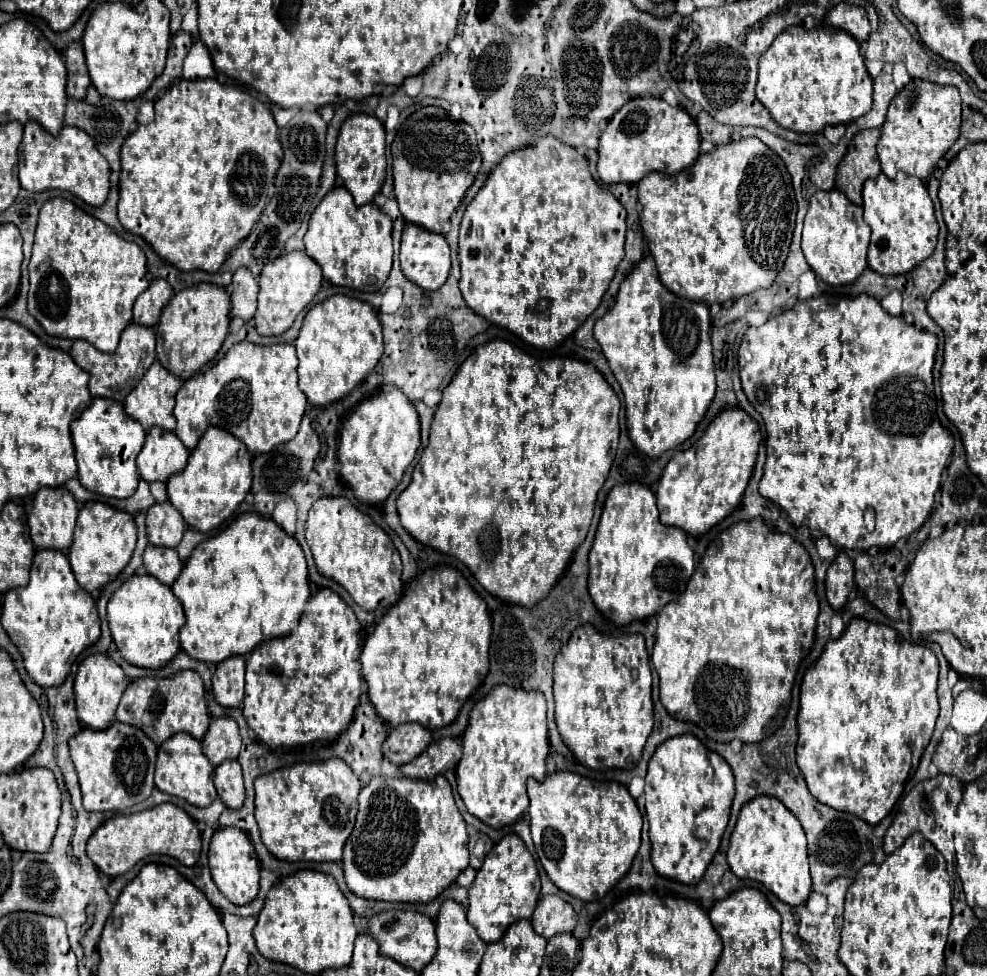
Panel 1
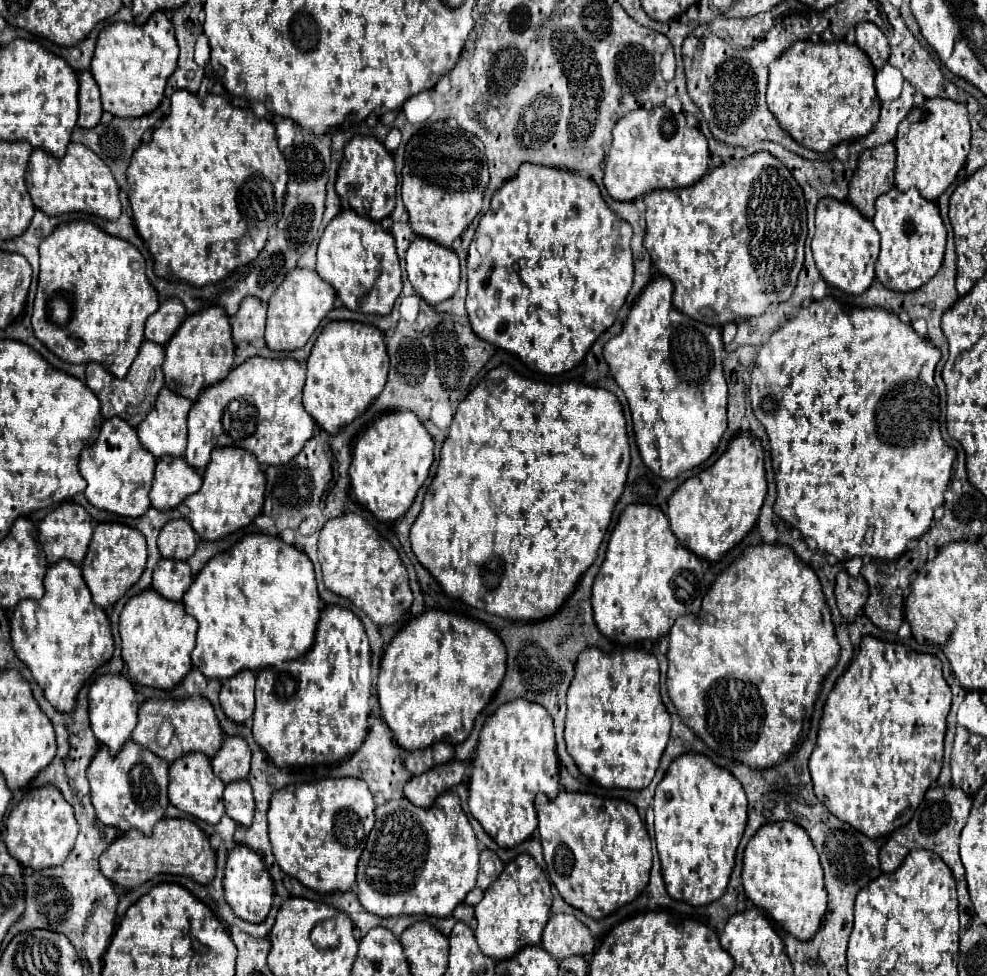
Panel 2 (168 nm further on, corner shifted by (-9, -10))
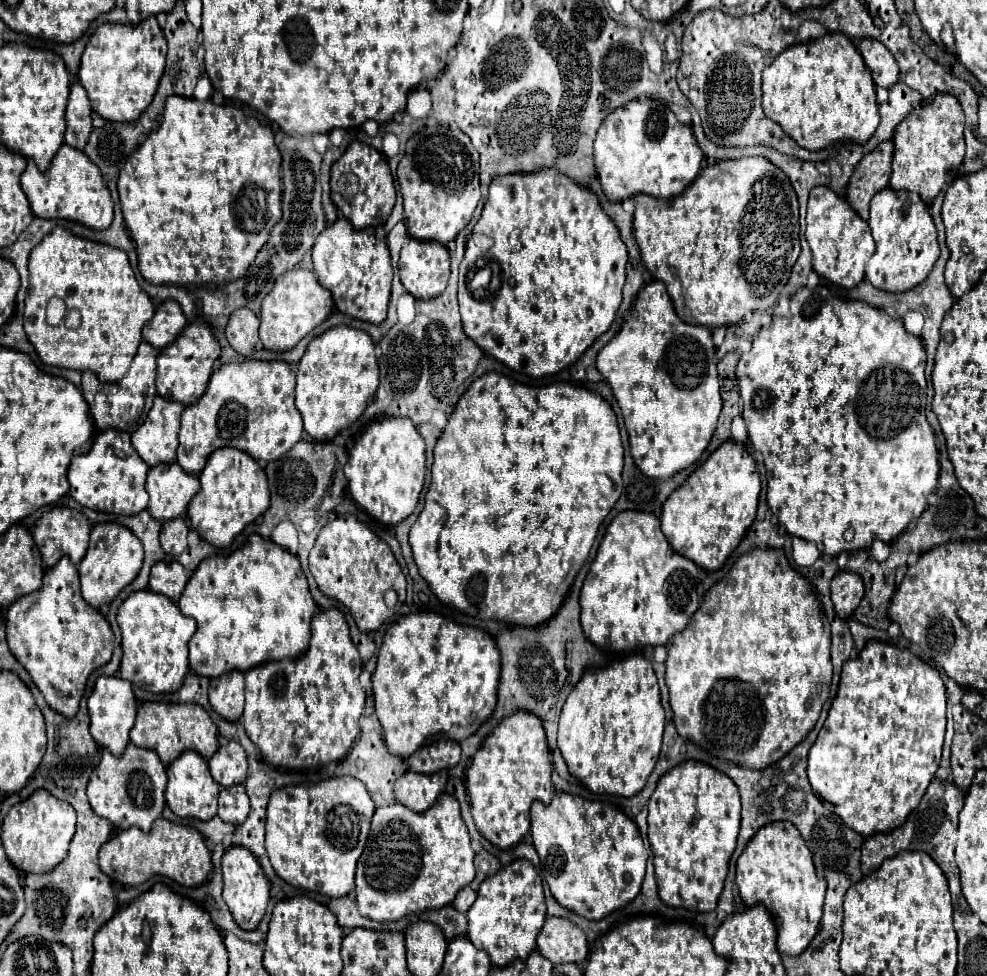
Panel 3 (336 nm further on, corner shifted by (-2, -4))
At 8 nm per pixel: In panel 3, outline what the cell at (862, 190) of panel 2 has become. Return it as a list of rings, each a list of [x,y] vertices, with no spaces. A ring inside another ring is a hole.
[[[892,141],[880,143],[872,153],[866,153],[862,157],[862,161],[856,165],[850,177],[846,199],[864,221],[868,221],[868,205],[874,193],[888,187],[892,173],[892,155],[894,143]]]

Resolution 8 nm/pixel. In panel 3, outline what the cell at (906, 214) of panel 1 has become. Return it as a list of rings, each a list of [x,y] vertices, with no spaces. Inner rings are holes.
[[[890,187],[876,193],[870,203],[868,225],[876,241],[876,253],[866,265],[868,283],[888,293],[902,293],[920,285],[940,257],[940,247],[930,209],[918,193],[894,191]]]

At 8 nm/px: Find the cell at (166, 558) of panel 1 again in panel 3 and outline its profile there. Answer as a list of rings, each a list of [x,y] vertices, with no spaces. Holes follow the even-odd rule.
[[[168,559],[168,561],[160,561],[152,567],[148,589],[154,593],[160,593],[160,595],[166,595],[172,601],[178,601],[186,587],[186,581],[188,581],[188,575],[186,575],[184,567],[180,563],[176,563],[174,559]]]

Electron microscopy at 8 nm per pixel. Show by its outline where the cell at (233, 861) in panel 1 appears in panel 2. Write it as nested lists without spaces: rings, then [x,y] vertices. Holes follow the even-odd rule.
[[[235,845],[229,855],[227,855],[227,865],[225,865],[225,879],[223,879],[223,887],[225,887],[225,899],[229,903],[229,907],[235,911],[237,917],[249,921],[249,923],[261,923],[273,903],[273,879],[269,875],[269,871],[265,869],[265,863],[261,859],[259,853],[255,853],[251,847],[247,845]]]

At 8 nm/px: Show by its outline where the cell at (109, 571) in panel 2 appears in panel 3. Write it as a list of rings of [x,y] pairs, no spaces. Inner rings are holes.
[[[98,523],[90,533],[90,547],[78,565],[82,595],[92,607],[102,607],[114,601],[114,597],[134,581],[136,573],[140,573],[144,561],[144,547],[134,533],[128,533],[122,525],[116,523]]]

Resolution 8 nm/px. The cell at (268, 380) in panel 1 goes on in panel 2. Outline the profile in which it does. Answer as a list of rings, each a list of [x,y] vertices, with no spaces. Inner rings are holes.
[[[249,357],[245,363],[233,367],[225,379],[219,383],[205,387],[199,393],[199,399],[193,403],[189,411],[189,443],[185,451],[185,461],[203,469],[209,463],[209,455],[213,447],[241,447],[251,451],[259,463],[263,465],[281,465],[291,461],[303,445],[313,437],[315,419],[305,411],[301,403],[301,389],[305,385],[305,367],[287,357],[287,359],[265,359],[265,357]]]

